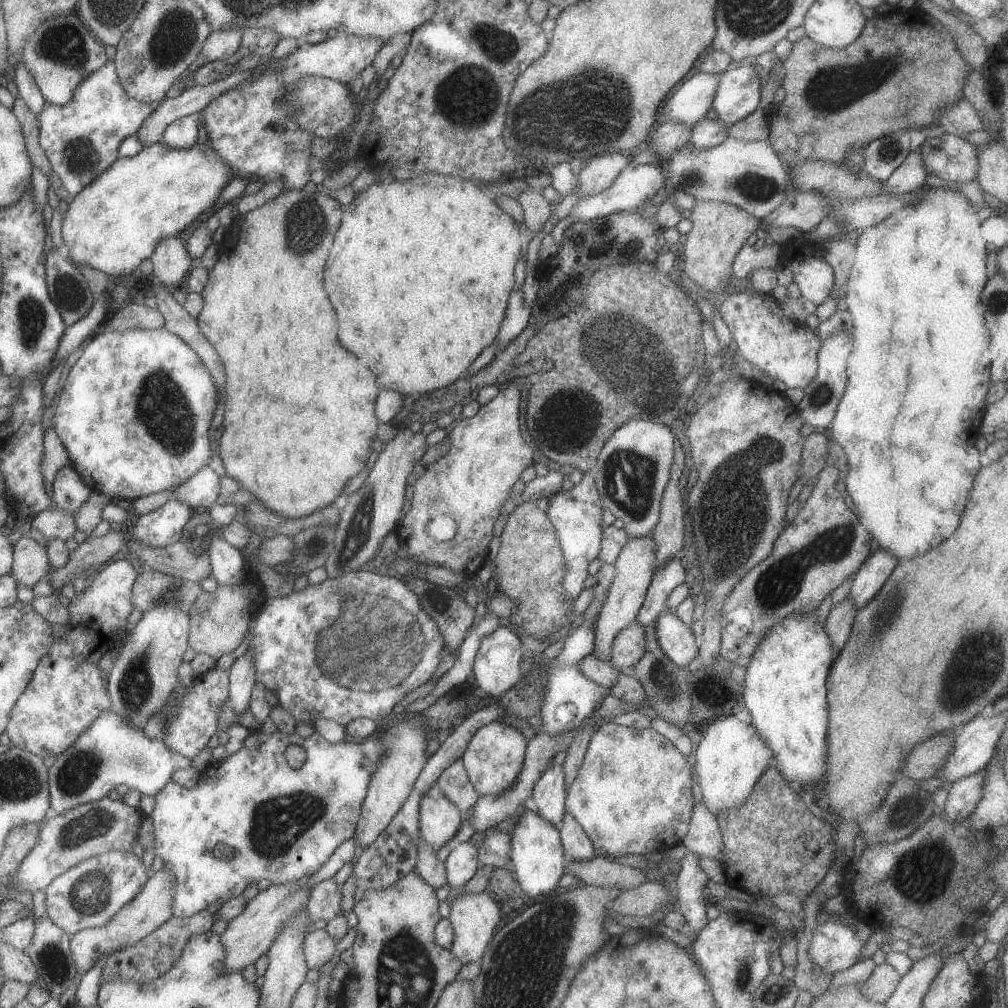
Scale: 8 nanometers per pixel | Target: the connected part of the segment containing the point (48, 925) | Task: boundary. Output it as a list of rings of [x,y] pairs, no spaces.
[[[43,890],[33,892],[33,923],[34,934],[30,944],[24,952],[32,959],[37,968],[38,977],[46,982],[46,988],[51,992],[51,996],[59,1000],[59,996],[64,994],[67,986],[73,982],[74,976],[79,973],[79,968],[73,959],[71,949],[71,935],[63,931],[47,913],[47,904],[44,901]]]

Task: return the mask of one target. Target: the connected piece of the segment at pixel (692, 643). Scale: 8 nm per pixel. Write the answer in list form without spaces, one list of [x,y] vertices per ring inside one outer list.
[[[674,609],[662,612],[655,620],[656,638],[665,655],[668,655],[679,667],[688,668],[699,654],[700,640],[691,626],[673,612]]]

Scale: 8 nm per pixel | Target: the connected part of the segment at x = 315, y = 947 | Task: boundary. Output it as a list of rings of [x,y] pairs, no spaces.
[[[317,929],[308,932],[303,942],[303,951],[309,969],[317,969],[326,964],[336,949],[337,942],[332,938],[326,929]]]

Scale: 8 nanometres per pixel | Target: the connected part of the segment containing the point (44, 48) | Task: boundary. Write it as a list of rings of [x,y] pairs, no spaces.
[[[76,12],[46,21],[28,37],[22,49],[22,62],[32,73],[46,101],[58,106],[67,105],[77,86],[108,61],[105,46],[94,37]]]

